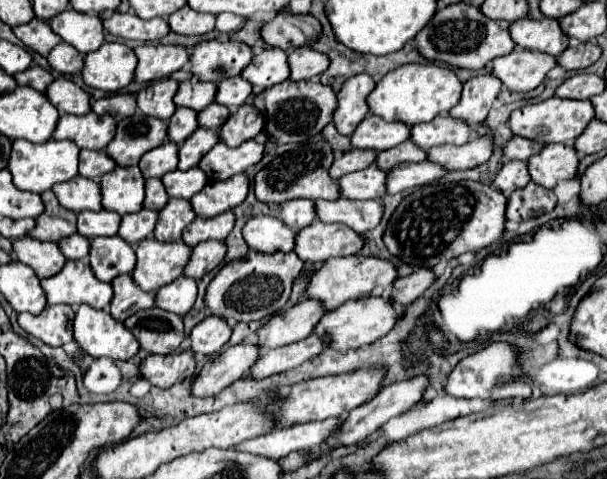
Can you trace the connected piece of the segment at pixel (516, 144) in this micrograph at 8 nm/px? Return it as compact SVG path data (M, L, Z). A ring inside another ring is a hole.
M514 136L502 146L502 154L504 154L504 160L526 160L528 156L536 154L540 148L542 148L542 144L538 144L534 140Z

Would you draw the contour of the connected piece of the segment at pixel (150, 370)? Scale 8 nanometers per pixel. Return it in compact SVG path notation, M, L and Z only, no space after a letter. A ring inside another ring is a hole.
M180 350L166 356L148 356L140 366L140 376L144 376L152 386L170 388L194 374L194 354L192 350Z

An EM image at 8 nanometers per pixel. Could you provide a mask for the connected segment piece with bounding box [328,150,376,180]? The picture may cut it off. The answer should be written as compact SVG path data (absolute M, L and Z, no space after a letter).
M350 150L342 158L338 158L338 160L332 162L334 166L328 170L328 174L334 180L338 180L344 174L350 174L350 172L368 168L370 164L374 164L374 160L376 160L376 152L374 150Z

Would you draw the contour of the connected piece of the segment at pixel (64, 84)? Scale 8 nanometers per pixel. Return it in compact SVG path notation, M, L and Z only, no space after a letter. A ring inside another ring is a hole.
M68 78L54 80L44 94L60 114L84 116L90 112L90 96Z

